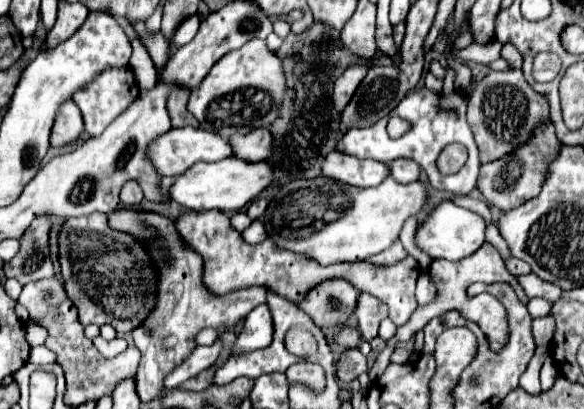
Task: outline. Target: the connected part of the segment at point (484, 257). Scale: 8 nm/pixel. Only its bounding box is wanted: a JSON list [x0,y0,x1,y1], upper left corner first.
[368,243,528,381]

